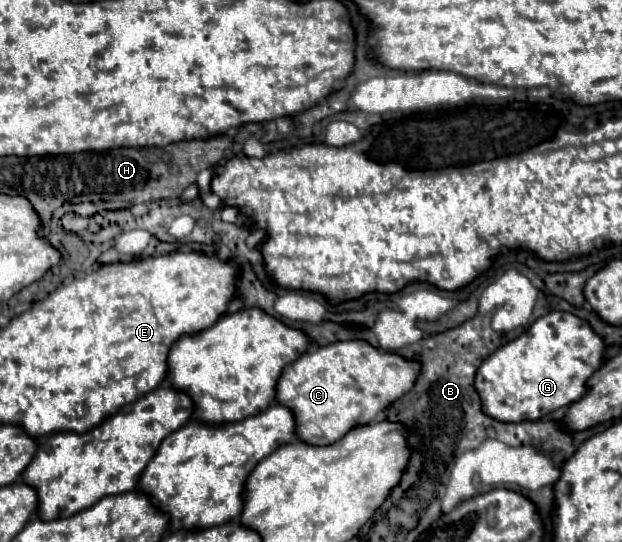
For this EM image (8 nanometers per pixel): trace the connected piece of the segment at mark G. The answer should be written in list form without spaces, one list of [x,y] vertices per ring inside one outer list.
[[[549,312],[537,318],[513,342],[497,348],[477,370],[475,390],[483,402],[483,412],[499,422],[525,422],[539,420],[541,416],[569,406],[587,392],[587,380],[603,364],[603,340],[589,328],[587,322],[569,312]]]

